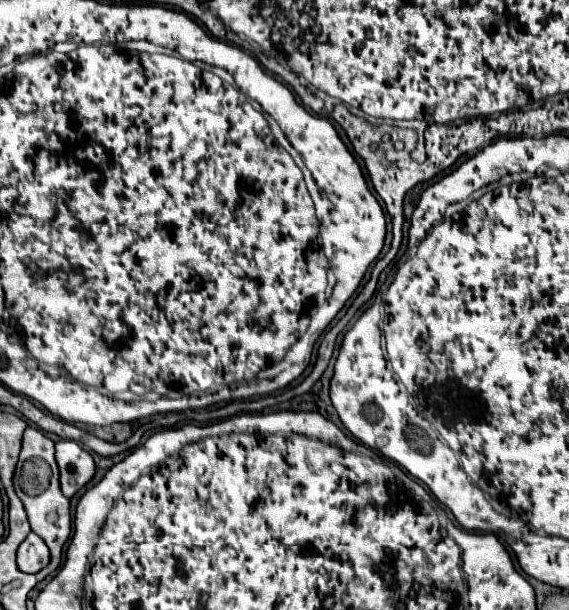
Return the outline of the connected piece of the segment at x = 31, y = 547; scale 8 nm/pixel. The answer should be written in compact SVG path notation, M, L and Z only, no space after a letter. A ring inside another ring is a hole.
M29 533L27 539L17 549L17 567L23 573L39 573L49 563L49 549L43 539Z

